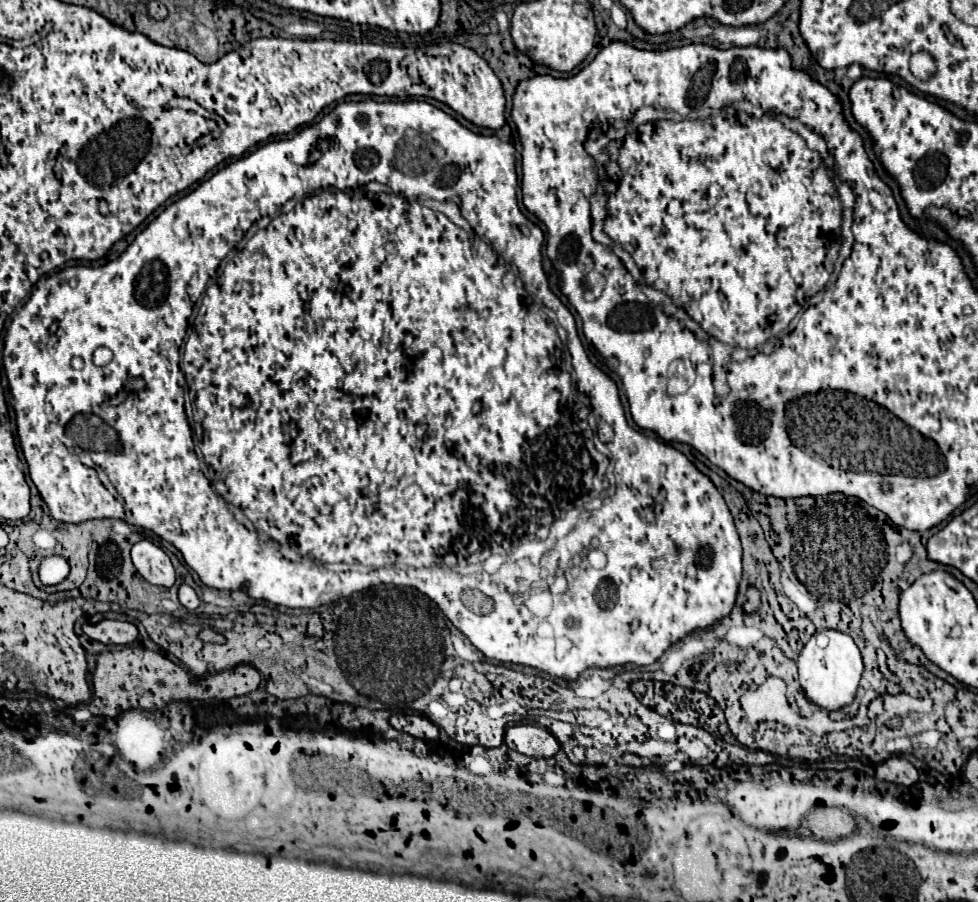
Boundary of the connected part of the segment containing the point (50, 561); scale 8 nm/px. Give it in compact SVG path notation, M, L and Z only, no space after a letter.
M48 556L40 564L40 580L44 584L58 584L68 576L68 562L62 556Z

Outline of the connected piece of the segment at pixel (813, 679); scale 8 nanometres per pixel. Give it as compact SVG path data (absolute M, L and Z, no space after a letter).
M818 630L810 642L804 646L800 658L798 658L798 674L800 674L800 686L806 694L806 698L816 704L822 710L842 710L848 704L852 704L860 676L862 676L864 664L858 646L854 640L838 630Z

